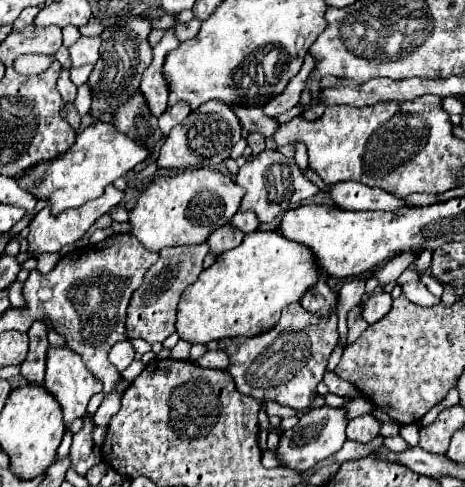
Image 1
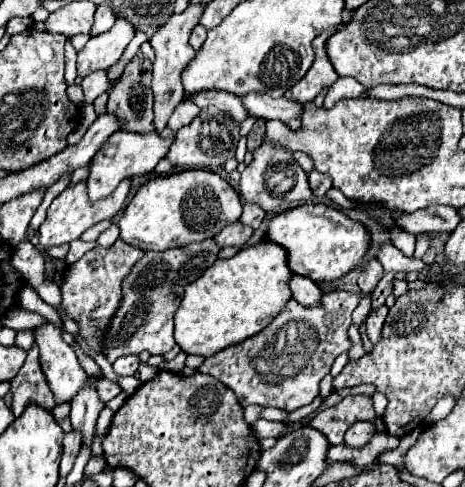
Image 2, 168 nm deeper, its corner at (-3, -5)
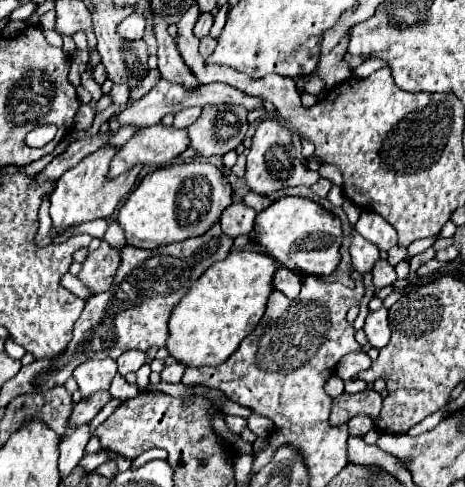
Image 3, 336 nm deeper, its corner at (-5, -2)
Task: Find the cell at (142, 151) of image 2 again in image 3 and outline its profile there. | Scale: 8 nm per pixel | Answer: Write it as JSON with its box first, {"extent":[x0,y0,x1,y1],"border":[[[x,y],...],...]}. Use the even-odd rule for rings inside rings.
{"extent":[109,123,189,177],"border":[[[161,123],[153,127],[143,127],[133,137],[133,141],[117,149],[117,155],[113,157],[109,169],[109,177],[117,177],[135,167],[137,163],[163,167],[171,163],[175,157],[179,157],[187,147],[189,147],[187,129],[165,127]]]}

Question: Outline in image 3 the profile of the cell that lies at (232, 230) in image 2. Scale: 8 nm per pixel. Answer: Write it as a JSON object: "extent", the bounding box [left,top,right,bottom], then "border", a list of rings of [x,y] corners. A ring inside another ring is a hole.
{"extent":[219,201,255,237],"border":[[[243,201],[239,203],[231,203],[225,213],[221,215],[219,223],[223,227],[223,231],[229,237],[239,237],[239,235],[249,235],[253,231],[253,221],[255,221],[255,211],[249,209]]]}

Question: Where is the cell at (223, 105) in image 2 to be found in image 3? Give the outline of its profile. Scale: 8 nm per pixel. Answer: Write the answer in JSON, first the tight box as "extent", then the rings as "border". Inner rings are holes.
{"extent":[151,15,197,89],"border":[[[151,15],[151,25],[157,37],[157,61],[159,61],[159,73],[163,79],[175,81],[175,83],[183,83],[187,85],[187,89],[195,89],[197,87],[197,79],[195,75],[189,71],[189,67],[185,65],[185,61],[179,55],[177,43],[173,37],[169,37],[167,33],[167,23],[159,17],[159,15]]]}

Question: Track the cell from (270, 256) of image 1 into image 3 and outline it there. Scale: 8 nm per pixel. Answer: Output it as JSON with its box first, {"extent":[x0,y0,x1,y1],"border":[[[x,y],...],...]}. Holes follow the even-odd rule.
{"extent":[165,251,277,367],"border":[[[231,251],[225,261],[211,265],[203,273],[203,277],[195,281],[189,293],[185,293],[185,297],[175,305],[169,317],[169,341],[165,345],[169,355],[173,355],[185,367],[203,367],[203,365],[217,367],[225,363],[231,357],[231,353],[239,347],[239,343],[257,327],[259,319],[263,317],[269,293],[273,291],[271,281],[275,269],[277,263],[273,261],[273,257],[253,251]]]}

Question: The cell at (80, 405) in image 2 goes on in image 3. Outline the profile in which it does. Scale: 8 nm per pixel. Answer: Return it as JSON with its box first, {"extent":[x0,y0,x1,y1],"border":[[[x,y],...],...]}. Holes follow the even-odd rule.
{"extent":[73,359,117,397],"border":[[[89,359],[75,369],[73,377],[77,379],[83,397],[89,397],[99,389],[109,389],[115,373],[117,373],[117,363],[113,359],[101,359],[101,361]]]}

